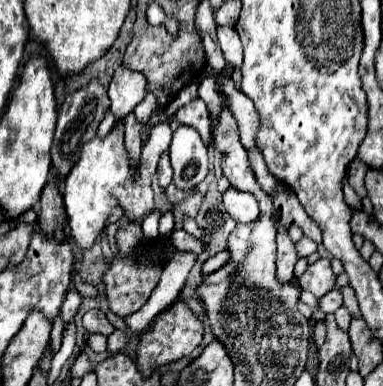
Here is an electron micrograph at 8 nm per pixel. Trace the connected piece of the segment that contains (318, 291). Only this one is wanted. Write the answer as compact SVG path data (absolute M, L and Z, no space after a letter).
M318 259L316 263L308 265L306 273L300 277L300 287L314 293L314 297L324 297L334 287L336 275L332 273L330 259Z

